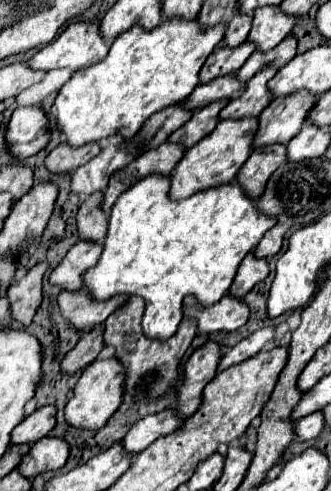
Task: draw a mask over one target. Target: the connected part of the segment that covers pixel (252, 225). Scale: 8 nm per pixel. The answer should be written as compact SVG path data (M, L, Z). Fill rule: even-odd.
M164 174L146 176L128 188L110 212L110 228L98 264L84 274L84 286L96 300L108 300L114 294L142 296L146 300L146 312L142 318L144 334L158 340L174 336L182 320L184 296L194 294L204 306L218 302L228 292L244 256L254 250L266 230L276 224L276 216L260 212L256 200L250 200L236 180L196 192L184 200L170 200L168 190L170 176Z

